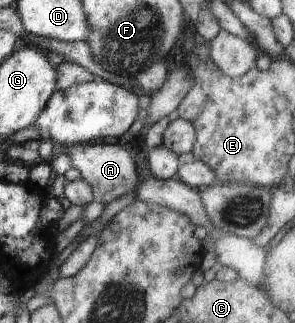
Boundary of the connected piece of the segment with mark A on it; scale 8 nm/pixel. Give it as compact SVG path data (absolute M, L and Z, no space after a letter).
M98 143L98 145L76 144L67 152L71 159L72 167L78 169L80 179L86 180L94 190L94 199L101 204L108 205L110 201L135 191L138 184L136 163L132 155L122 147L114 143Z

